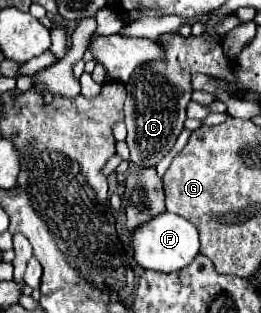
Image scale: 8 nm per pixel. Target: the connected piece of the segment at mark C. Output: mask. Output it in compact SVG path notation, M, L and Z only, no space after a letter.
M163 34L157 40L165 52L163 60L141 64L133 70L127 86L125 100L125 126L127 126L127 146L131 152L131 162L137 166L155 166L163 156L169 154L177 136L183 130L185 108L191 100L191 74L207 74L215 78L231 78L229 62L223 54L220 40L209 38L207 34L183 38L181 34Z

